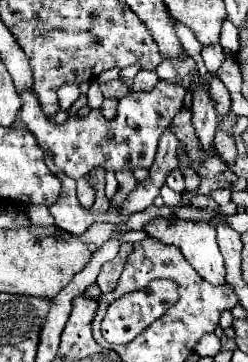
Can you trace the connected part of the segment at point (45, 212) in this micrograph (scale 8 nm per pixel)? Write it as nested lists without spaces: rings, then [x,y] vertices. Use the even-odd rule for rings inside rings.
[[[28,206],[26,216],[36,226],[52,226],[54,224],[54,218],[46,206]]]

